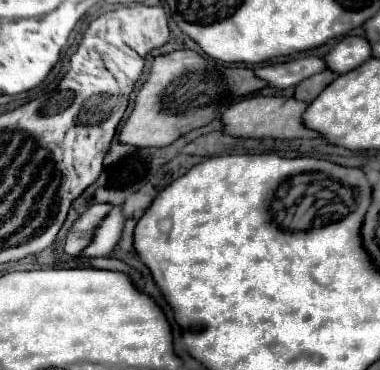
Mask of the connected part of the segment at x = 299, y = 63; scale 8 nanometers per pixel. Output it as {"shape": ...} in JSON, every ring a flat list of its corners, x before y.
{"shape":[[316,56,308,58,296,58,288,60,282,64,268,64,268,66,258,66,254,68,254,74,262,80,268,82,268,86,284,90,290,86,296,86,298,82,310,78,316,72,324,70,324,60]]}

